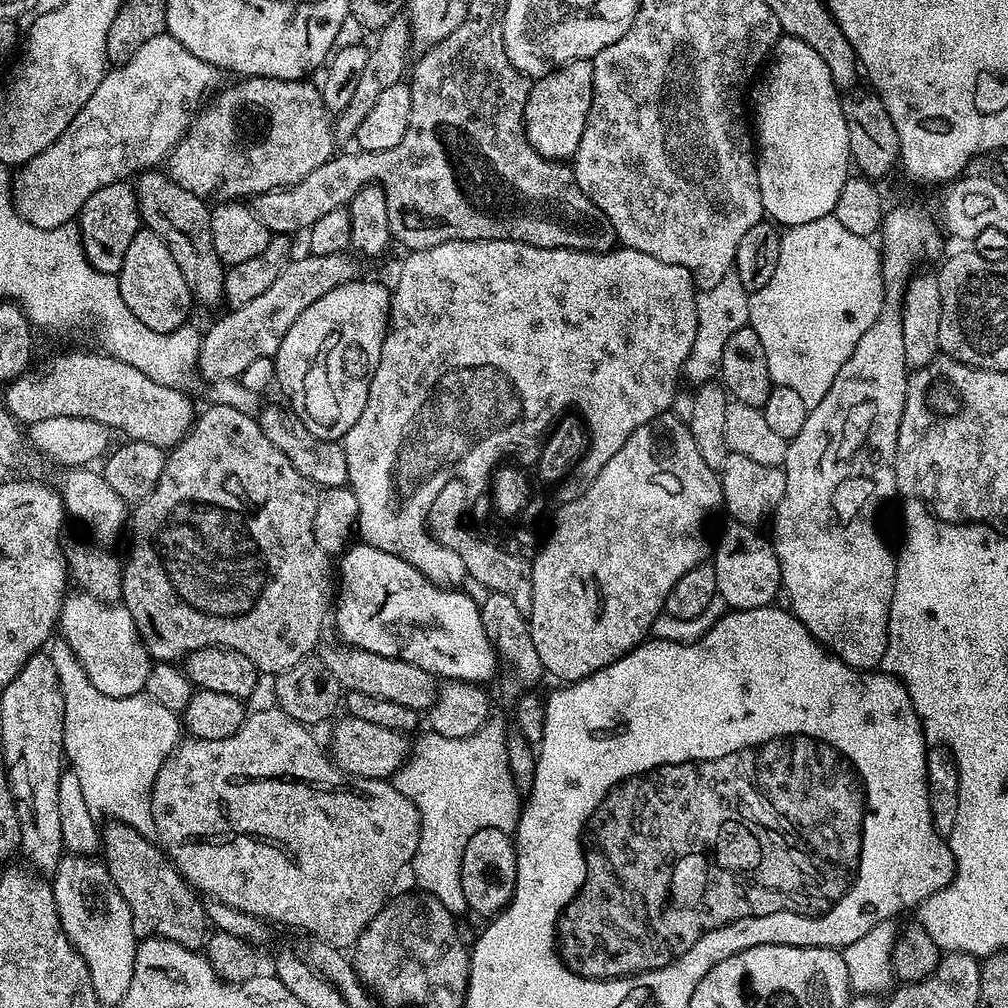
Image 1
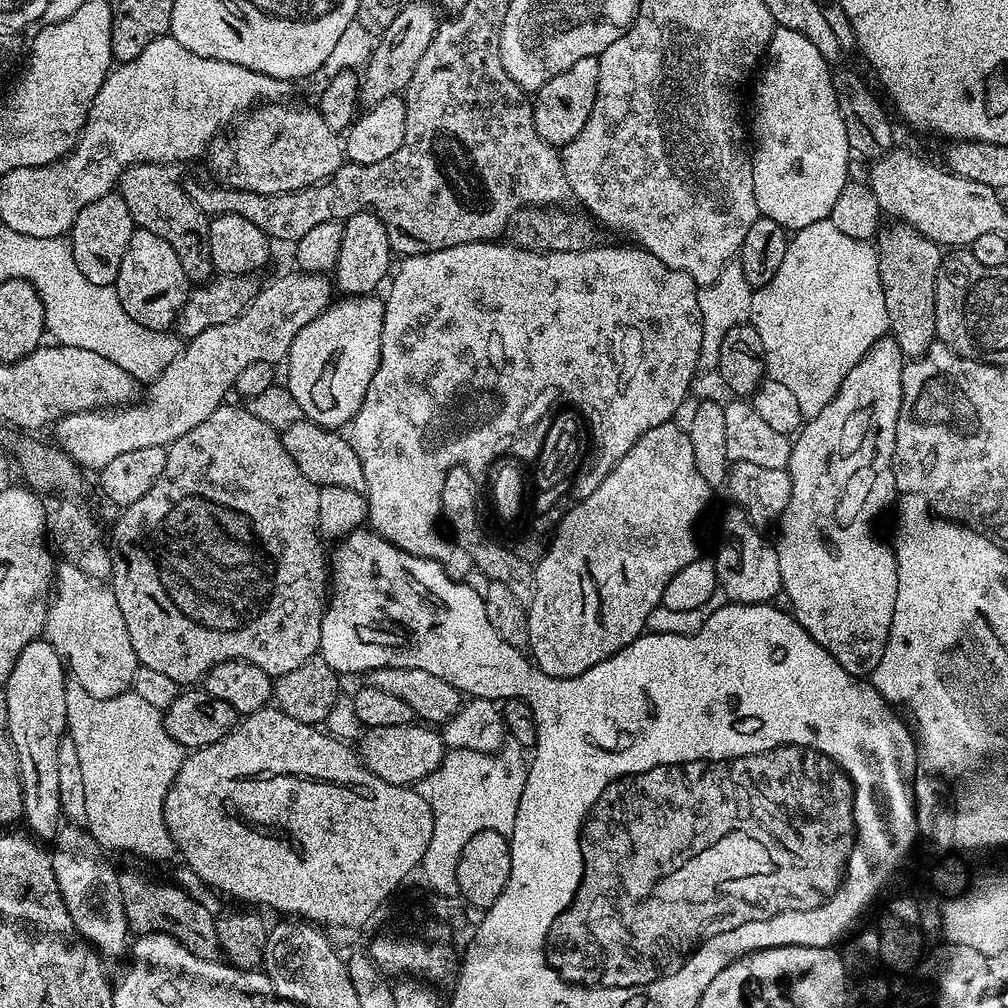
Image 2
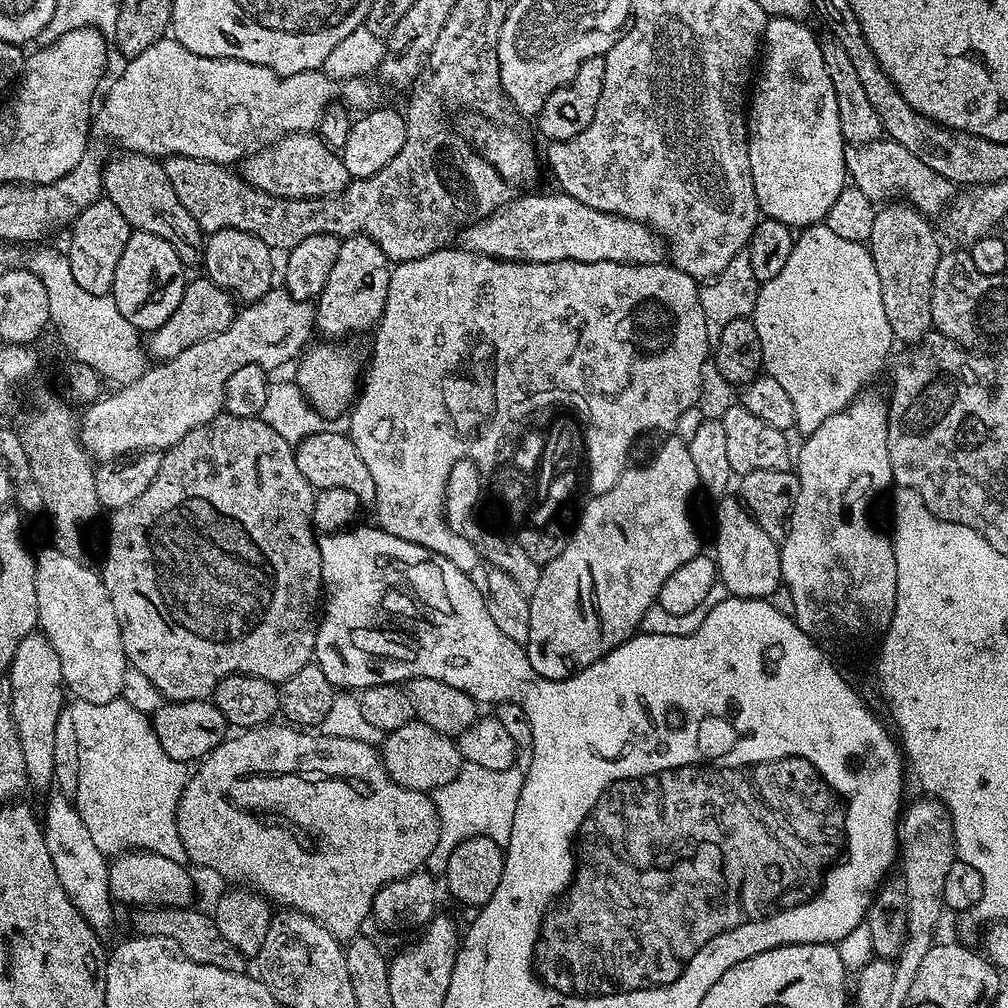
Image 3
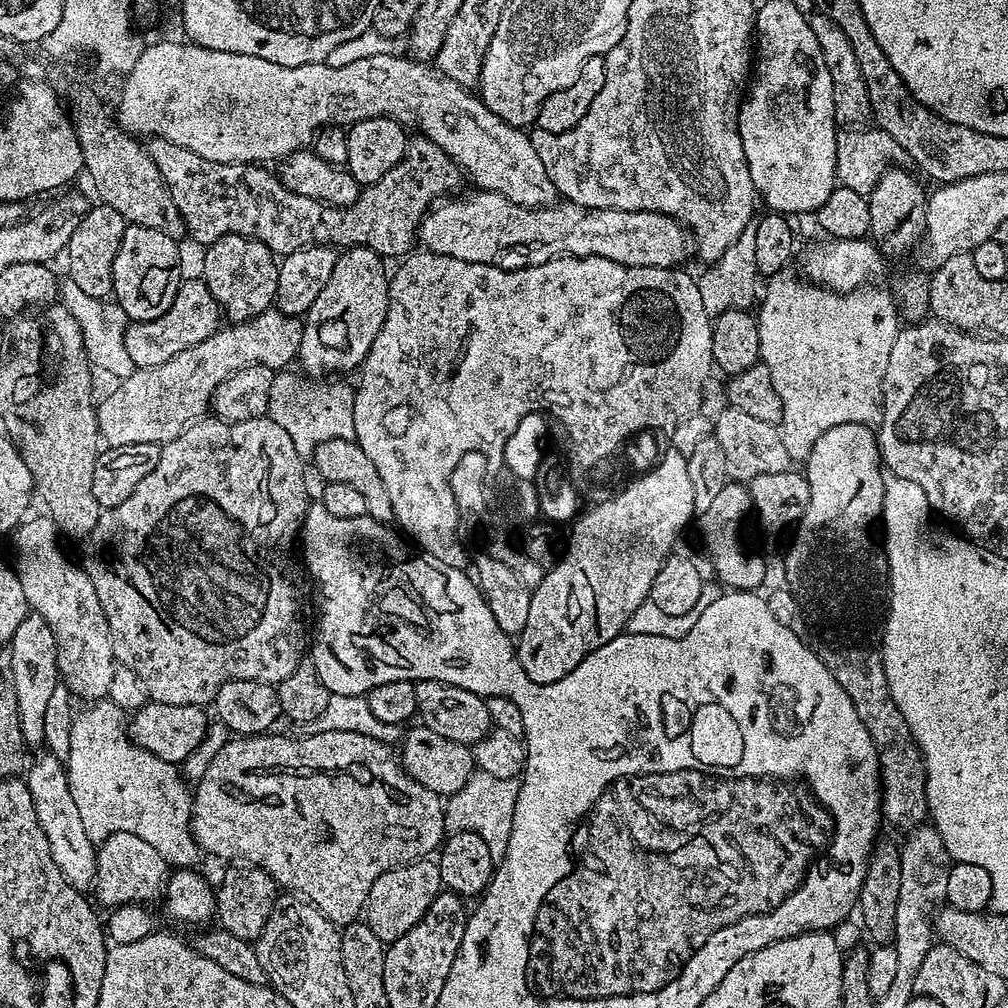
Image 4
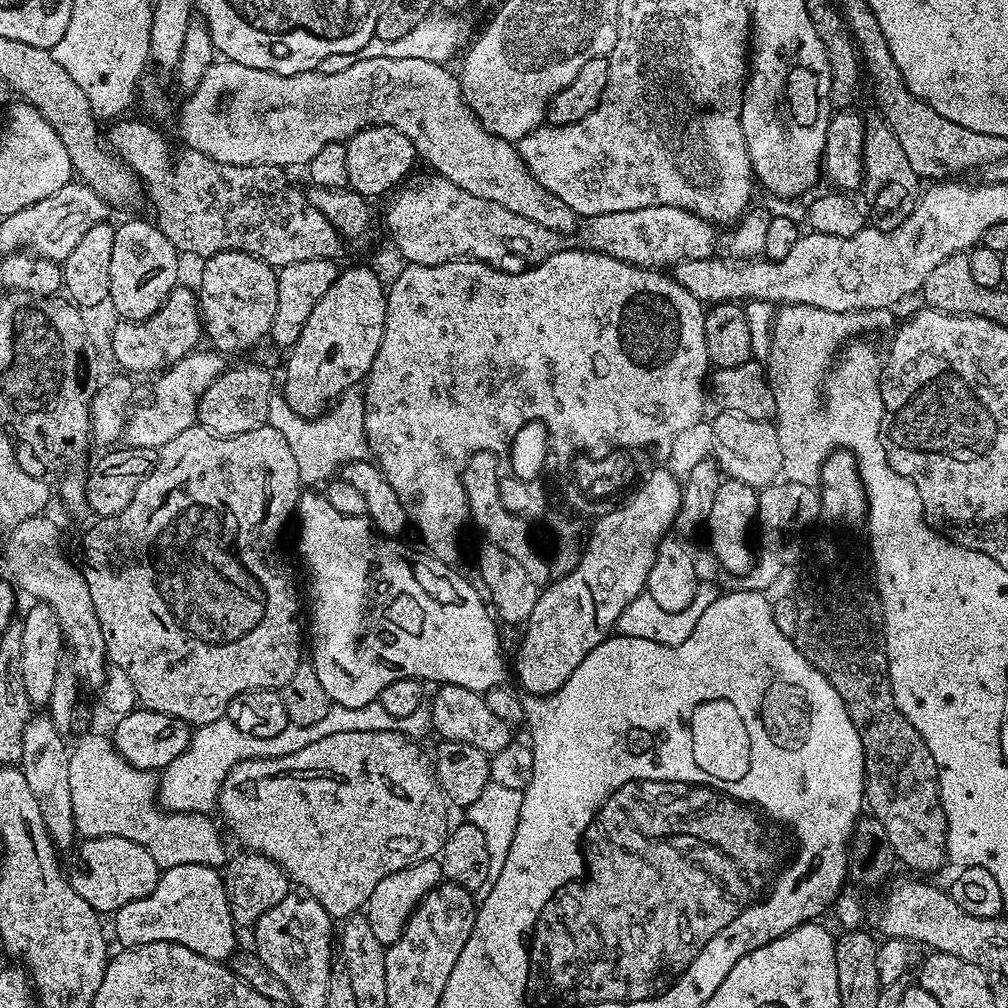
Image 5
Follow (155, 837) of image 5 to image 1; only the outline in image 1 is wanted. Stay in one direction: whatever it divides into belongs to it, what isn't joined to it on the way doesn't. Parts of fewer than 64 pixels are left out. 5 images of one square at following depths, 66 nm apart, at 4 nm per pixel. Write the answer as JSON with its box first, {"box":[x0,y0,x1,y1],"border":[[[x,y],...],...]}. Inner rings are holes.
{"box":[50,638,181,837],"border":[[[63,638],[51,641],[50,655],[54,668],[58,670],[58,682],[64,699],[64,755],[70,765],[70,771],[78,774],[82,794],[86,797],[86,806],[90,806],[97,818],[109,816],[109,821],[130,826],[143,836],[155,837],[152,787],[158,778],[158,770],[162,770],[169,756],[175,752],[176,745],[181,743],[181,717],[166,710],[162,702],[154,702],[154,698],[147,694],[126,698],[110,698],[102,694],[102,690],[95,688],[90,678],[86,678],[86,670],[82,670],[78,658]]]}

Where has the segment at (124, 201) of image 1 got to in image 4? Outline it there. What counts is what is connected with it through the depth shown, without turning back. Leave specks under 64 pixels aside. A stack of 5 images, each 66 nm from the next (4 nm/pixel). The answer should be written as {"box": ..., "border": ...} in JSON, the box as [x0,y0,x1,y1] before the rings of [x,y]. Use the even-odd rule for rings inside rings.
{"box":[66,202,128,300],"border":[[[100,202],[89,207],[78,228],[70,237],[66,249],[68,256],[67,279],[77,285],[90,298],[104,300],[112,296],[114,286],[114,257],[118,254],[118,246],[122,246],[122,234],[128,228],[128,221],[118,214],[109,204]]]}

